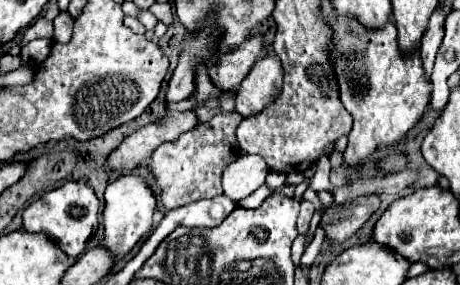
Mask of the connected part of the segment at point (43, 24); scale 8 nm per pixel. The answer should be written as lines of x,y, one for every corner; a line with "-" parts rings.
41,17
23,32
23,42
27,44
29,40
35,40
35,38
53,38
53,32
53,22

